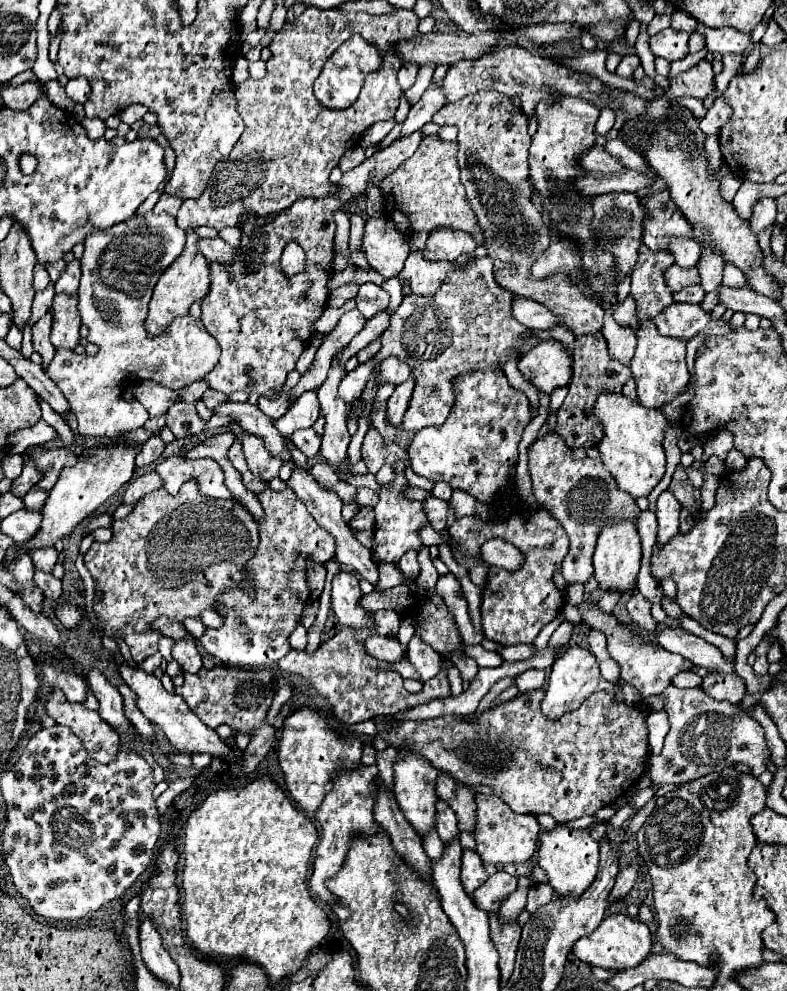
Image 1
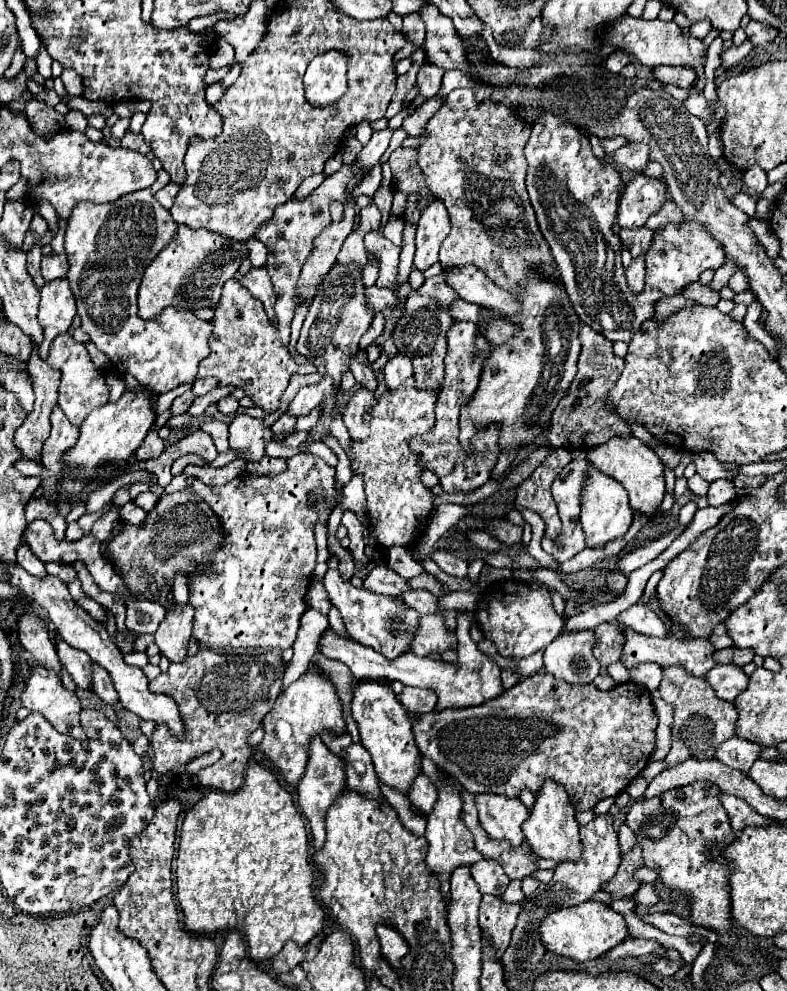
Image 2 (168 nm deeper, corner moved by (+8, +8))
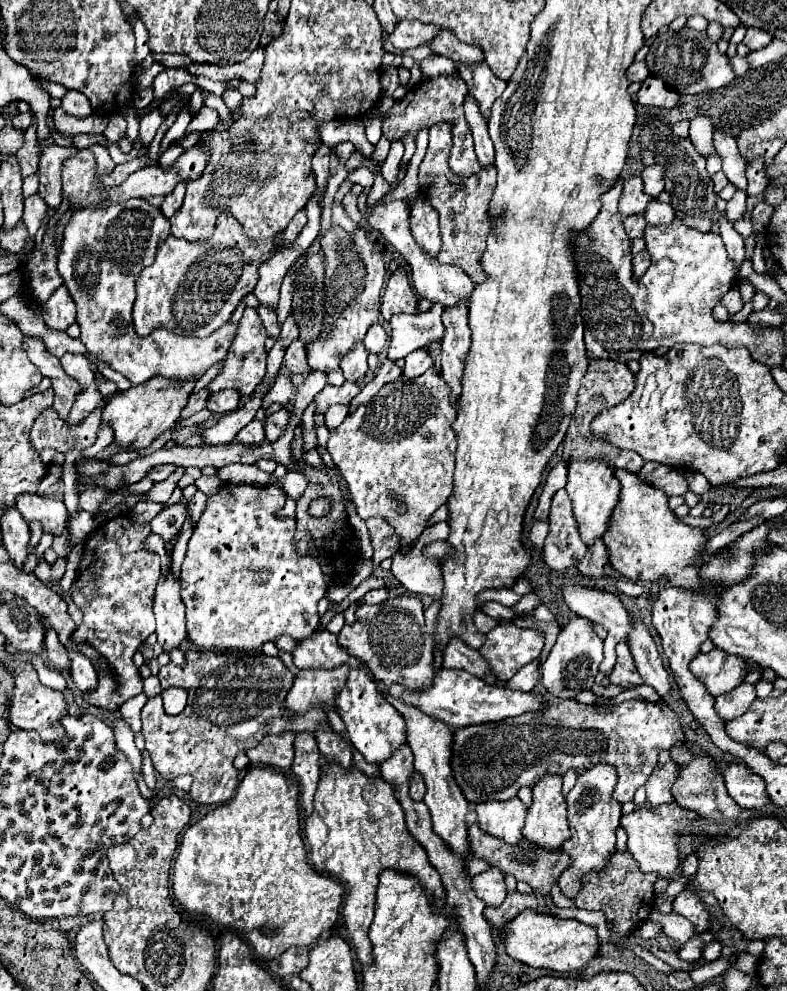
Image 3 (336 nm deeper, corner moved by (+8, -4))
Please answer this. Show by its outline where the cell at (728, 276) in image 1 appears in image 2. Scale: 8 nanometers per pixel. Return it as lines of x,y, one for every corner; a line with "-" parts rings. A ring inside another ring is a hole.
735,273
735,275
729,279
729,287
731,287
735,293
747,291
747,289
749,289
749,281
747,281
745,273

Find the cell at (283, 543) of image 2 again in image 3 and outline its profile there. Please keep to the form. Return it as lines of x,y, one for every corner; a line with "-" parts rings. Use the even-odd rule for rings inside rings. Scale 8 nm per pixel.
271,483
271,485
235,485
233,493
225,487
219,489
219,493
209,495
207,497
207,505
205,511
199,519
199,527
193,529
193,535
189,539
189,547
187,547
187,555
183,561
183,571
181,571
181,597
183,603
187,607
187,633
189,639
205,651
261,651
263,643
267,641
275,641
281,635
289,635
293,639
307,639
307,635
313,635
313,631
319,625
319,615
317,615
317,603
321,597
325,597
327,585
323,581
323,573
319,567
319,561
315,557
309,555
299,555
295,551
295,519
289,517
279,517
277,511
285,505
287,501
287,493
281,485

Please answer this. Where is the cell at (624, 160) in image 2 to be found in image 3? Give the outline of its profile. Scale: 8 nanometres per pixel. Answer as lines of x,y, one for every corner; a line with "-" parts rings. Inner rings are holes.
649,165
643,169
641,179
645,183
645,193
657,197
663,191
663,171
659,165

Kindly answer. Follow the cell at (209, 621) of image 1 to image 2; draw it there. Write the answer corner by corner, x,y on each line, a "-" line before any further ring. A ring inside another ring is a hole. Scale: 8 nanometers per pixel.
177,573
174,578
172,587
173,600
182,605
189,604
189,589
187,585
187,578

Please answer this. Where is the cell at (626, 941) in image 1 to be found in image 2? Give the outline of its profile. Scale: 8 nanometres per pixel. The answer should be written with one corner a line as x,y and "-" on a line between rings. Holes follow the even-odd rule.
583,901
581,905
549,913
539,923
539,937
543,947
551,953
571,957
575,961
589,961
603,957
609,949
623,943
629,937
629,929
623,915
615,913
611,907
599,901

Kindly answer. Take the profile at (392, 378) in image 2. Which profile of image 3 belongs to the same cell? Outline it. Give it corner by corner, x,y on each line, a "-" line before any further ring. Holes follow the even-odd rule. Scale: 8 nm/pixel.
419,349
413,351
405,357
405,369
403,369
403,377
405,379
415,379
419,375
423,375
429,367
433,365
433,359
427,355
427,351

